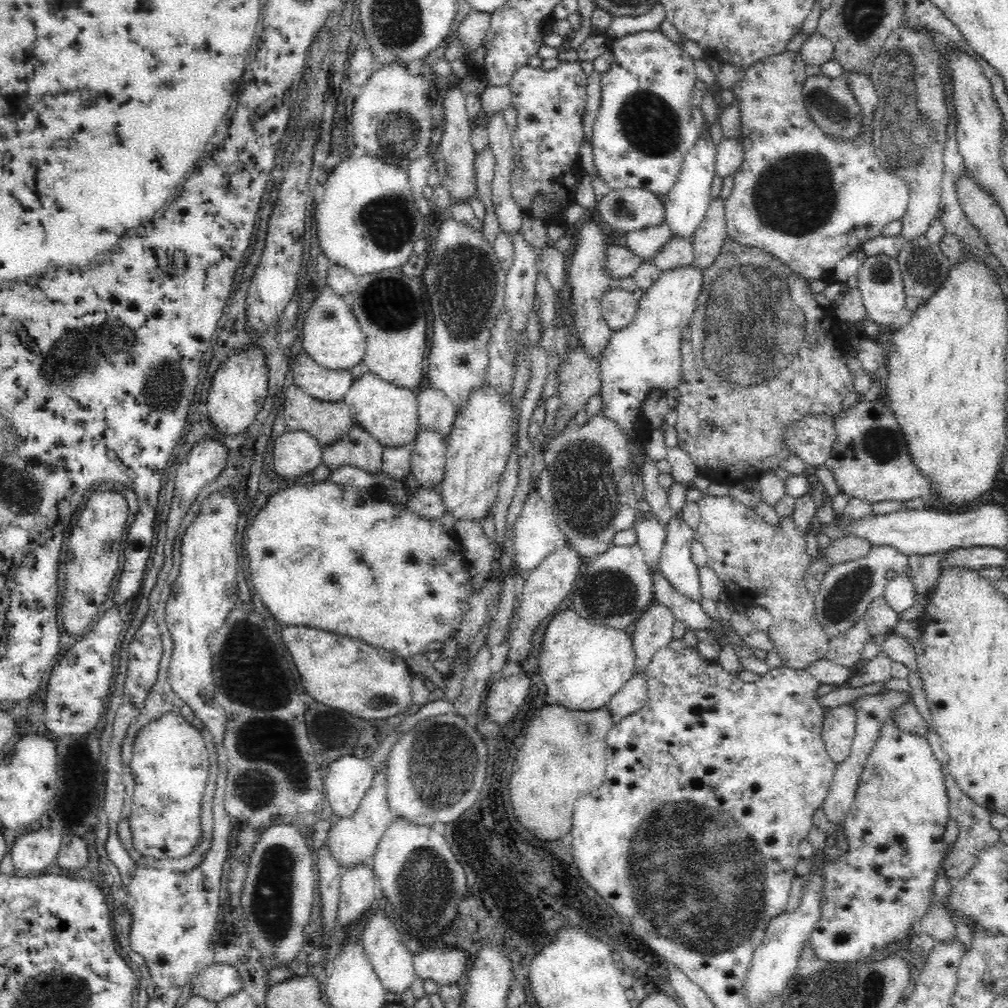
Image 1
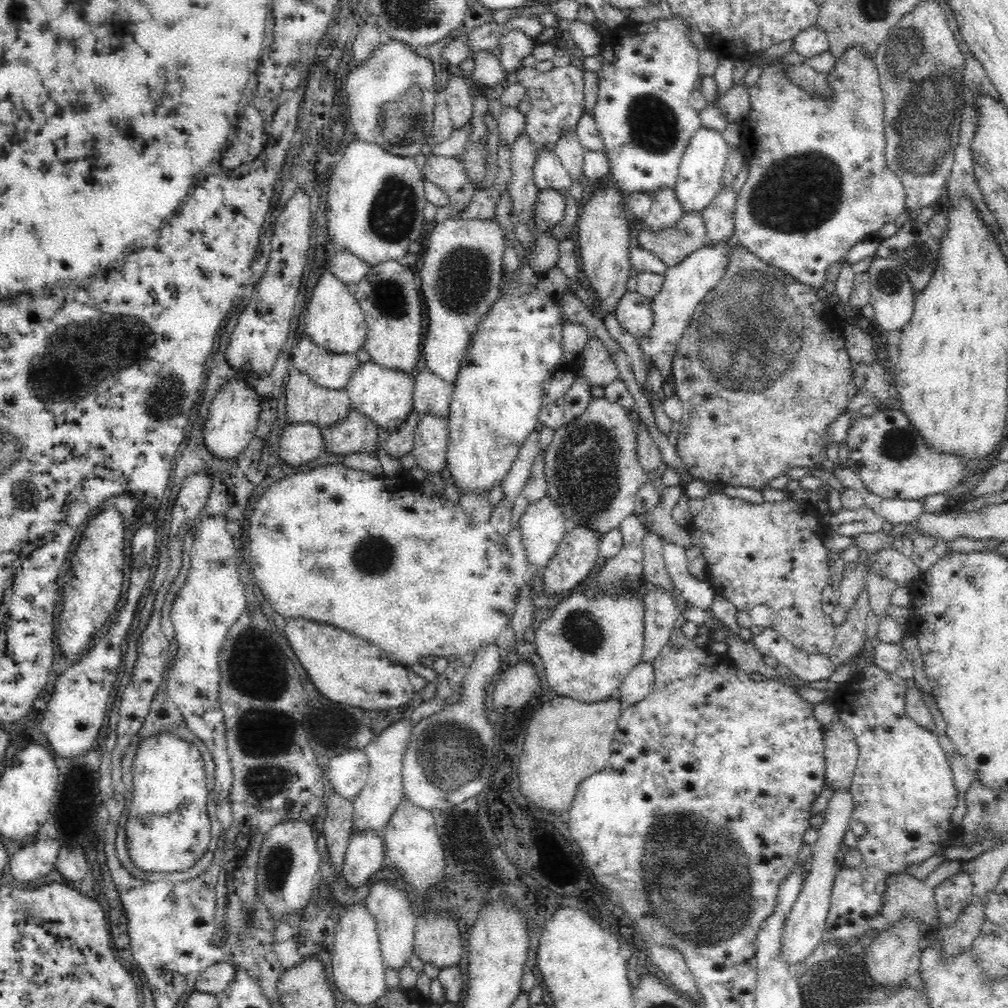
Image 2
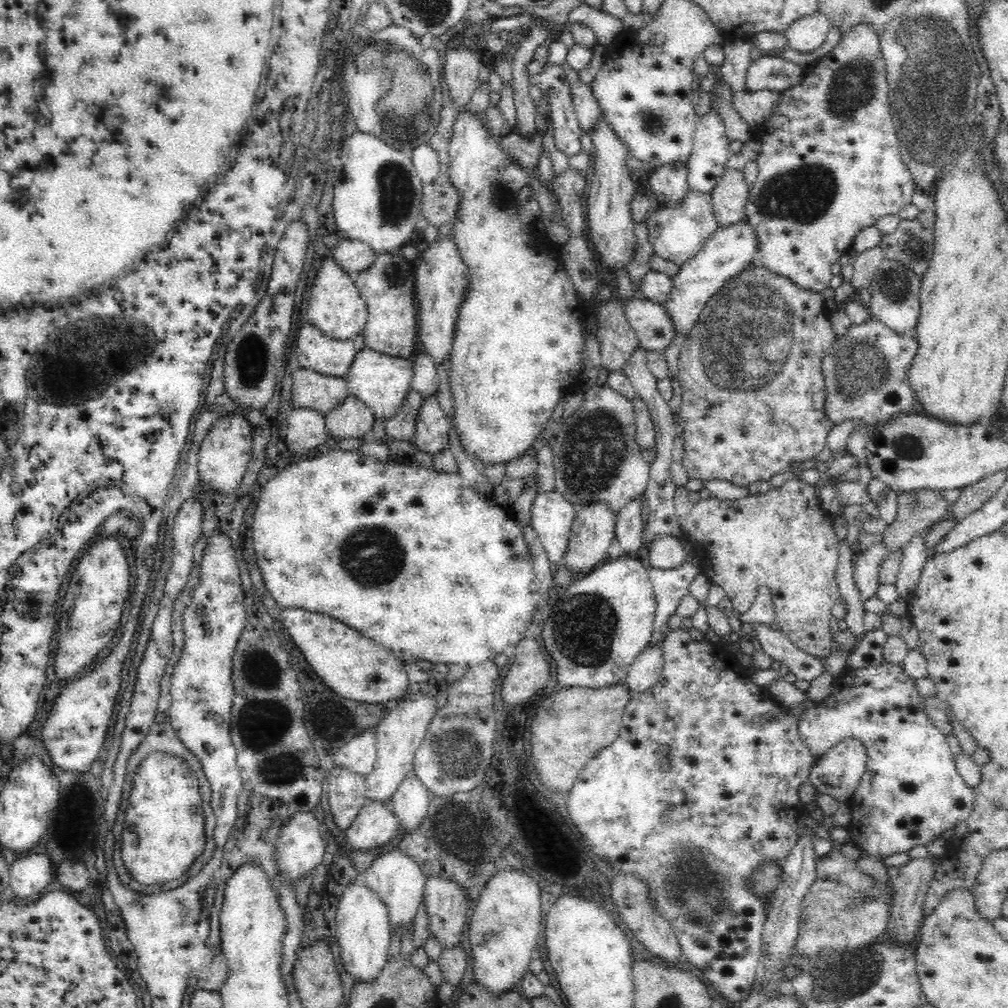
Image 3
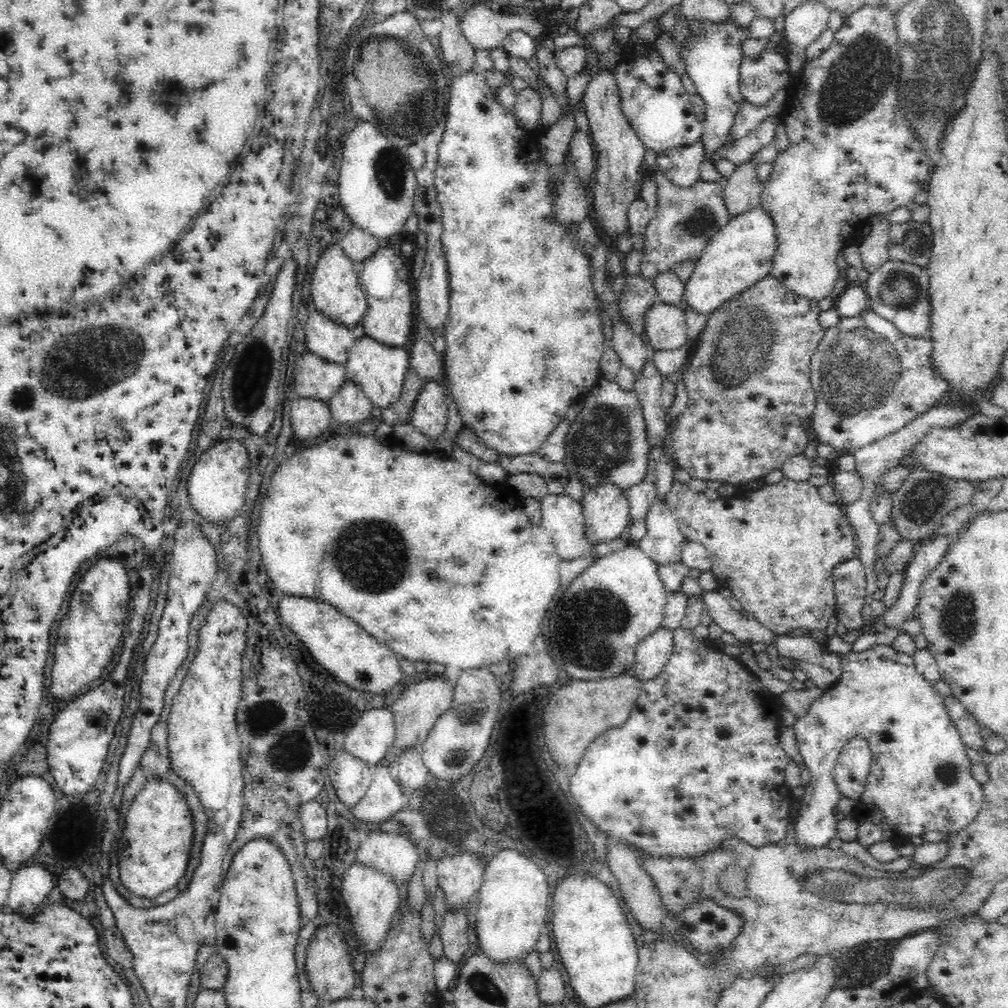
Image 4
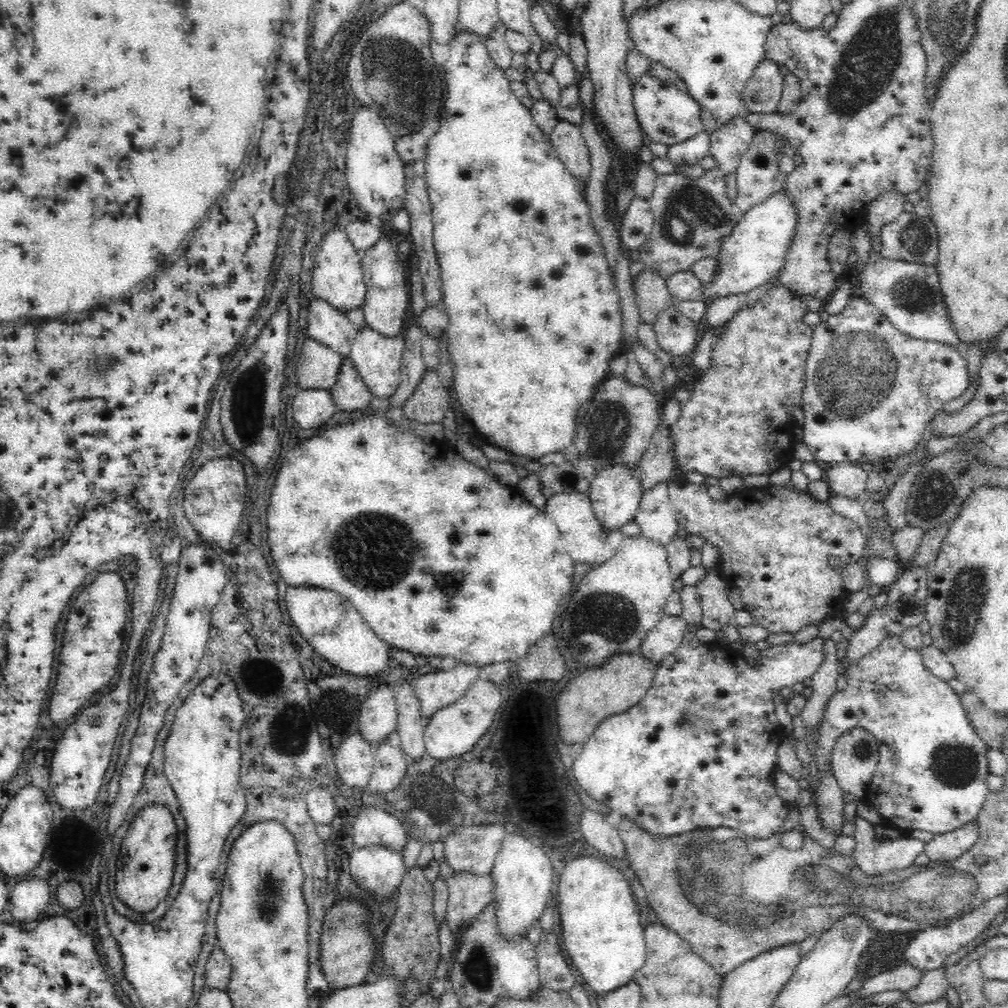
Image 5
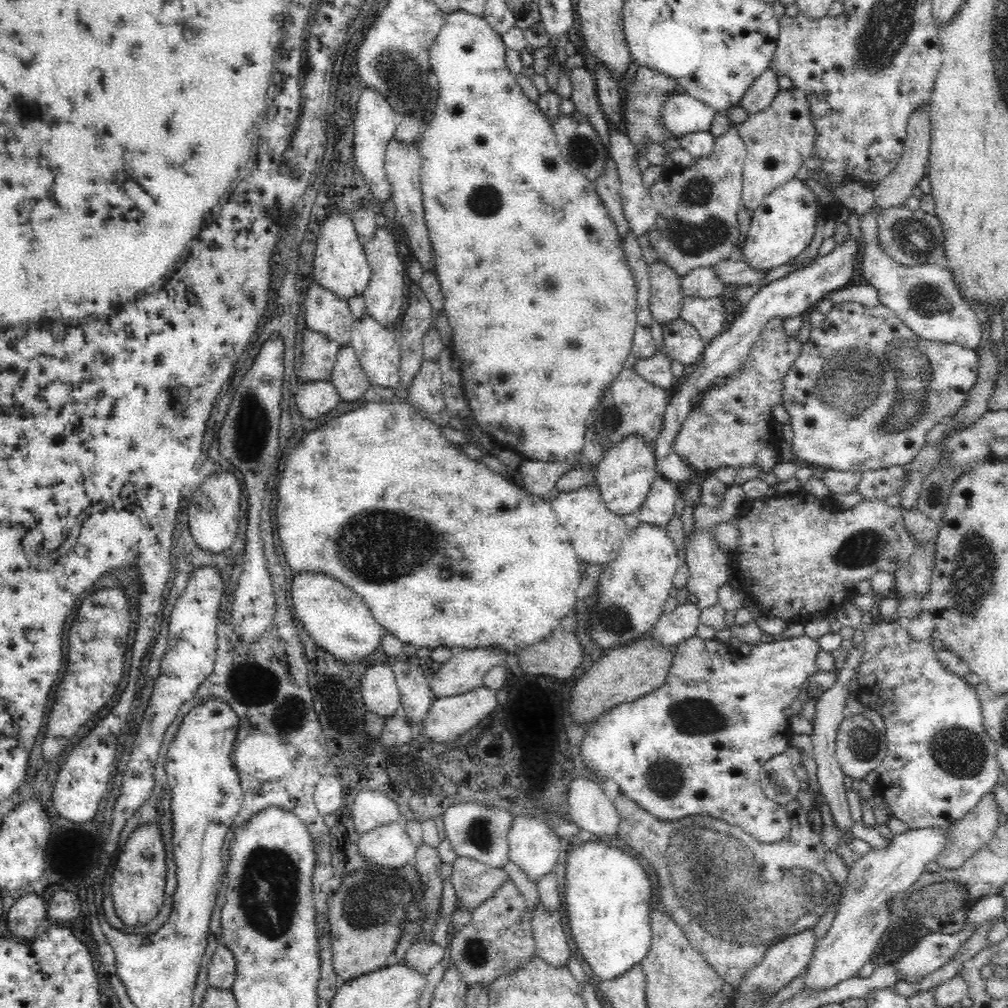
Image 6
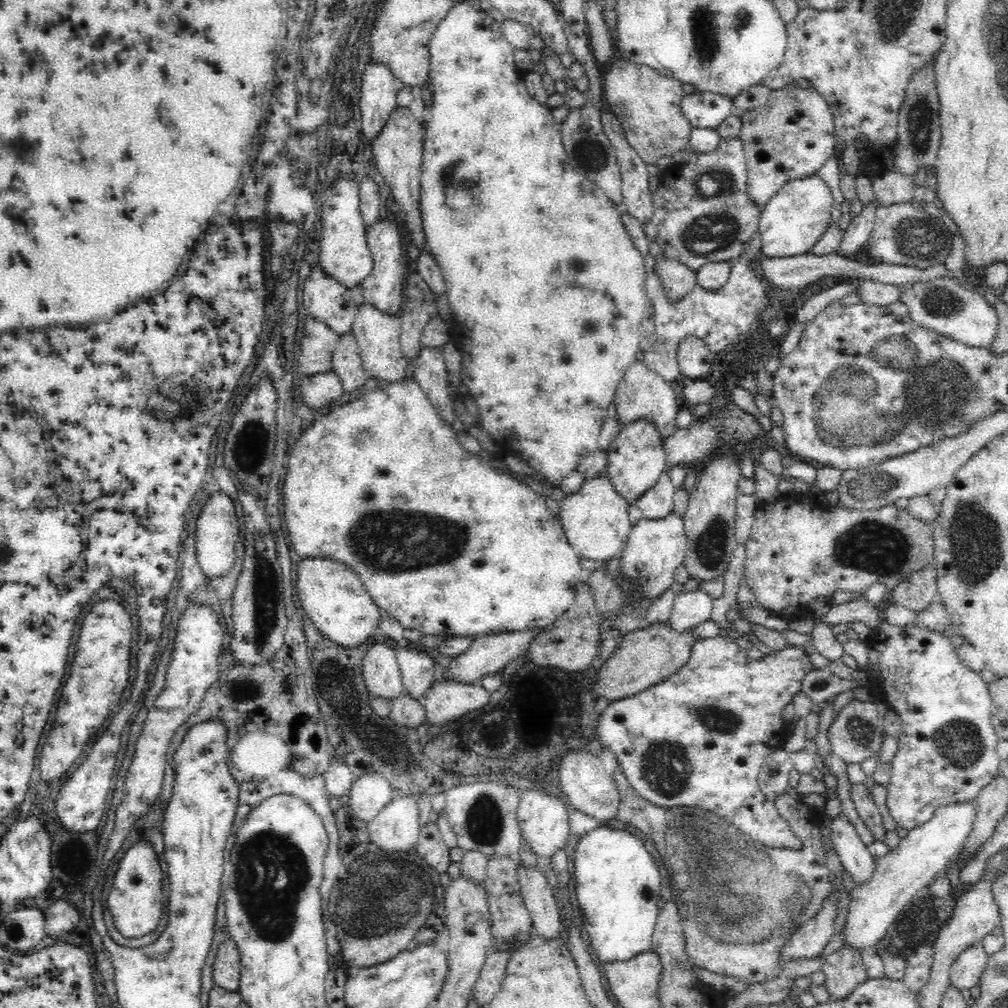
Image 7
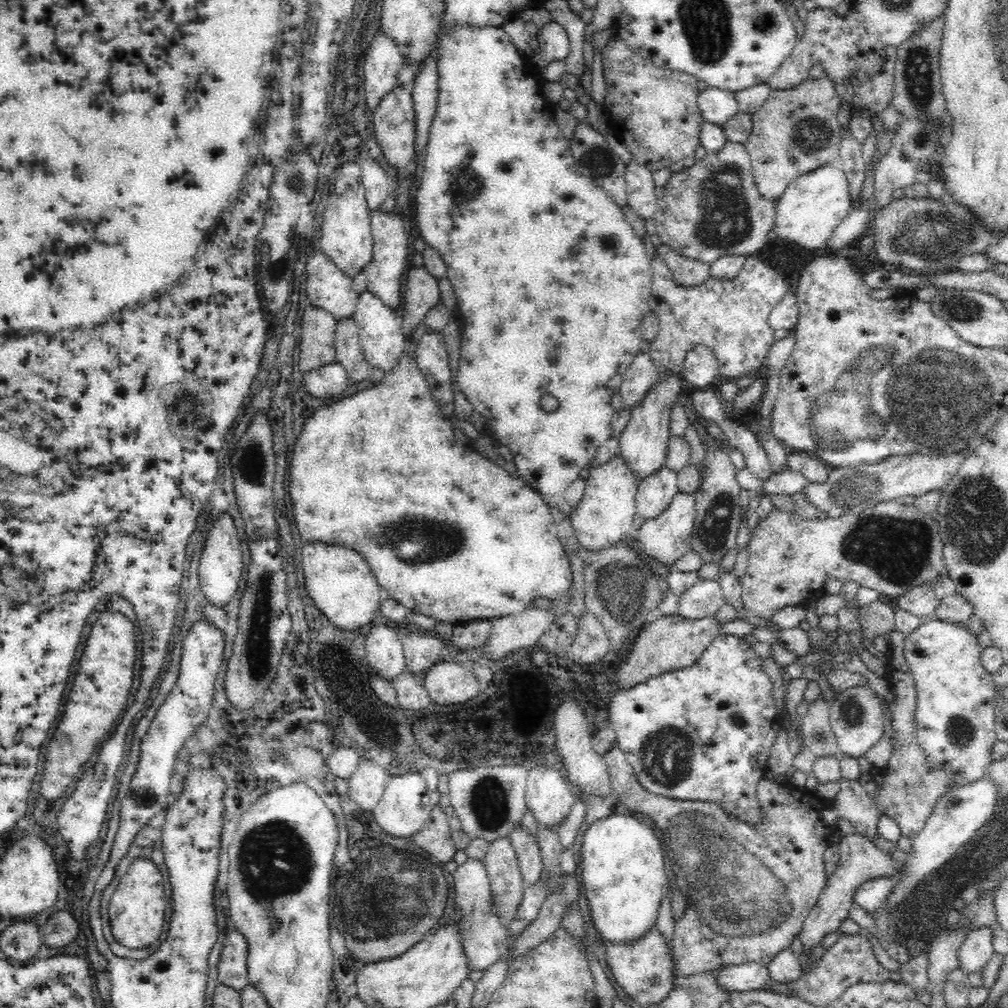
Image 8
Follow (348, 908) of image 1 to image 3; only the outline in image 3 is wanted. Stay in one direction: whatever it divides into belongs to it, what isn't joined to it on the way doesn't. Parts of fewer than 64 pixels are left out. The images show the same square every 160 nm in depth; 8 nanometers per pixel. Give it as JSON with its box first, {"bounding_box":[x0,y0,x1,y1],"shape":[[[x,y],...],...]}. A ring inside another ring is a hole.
{"bounding_box":[346,801,400,850],"shape":[[[368,801],[350,824],[346,836],[352,850],[378,850],[391,842],[400,828],[390,801],[374,803]]]}

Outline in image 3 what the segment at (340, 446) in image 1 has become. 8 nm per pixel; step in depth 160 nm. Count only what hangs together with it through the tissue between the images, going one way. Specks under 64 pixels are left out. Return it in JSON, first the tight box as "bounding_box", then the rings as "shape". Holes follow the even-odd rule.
{"bounding_box":[325,394,375,438],"shape":[[[349,394],[325,414],[325,425],[336,438],[356,438],[372,431],[375,417],[366,404]]]}

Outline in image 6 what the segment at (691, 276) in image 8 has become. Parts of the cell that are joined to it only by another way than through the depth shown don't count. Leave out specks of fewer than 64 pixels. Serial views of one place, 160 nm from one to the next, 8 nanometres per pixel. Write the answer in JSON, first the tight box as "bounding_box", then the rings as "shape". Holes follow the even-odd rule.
{"bounding_box":[649,260,683,323],"shape":[[[656,260],[649,265],[651,295],[649,308],[651,316],[658,323],[668,323],[679,317],[683,298],[681,278],[671,266]]]}

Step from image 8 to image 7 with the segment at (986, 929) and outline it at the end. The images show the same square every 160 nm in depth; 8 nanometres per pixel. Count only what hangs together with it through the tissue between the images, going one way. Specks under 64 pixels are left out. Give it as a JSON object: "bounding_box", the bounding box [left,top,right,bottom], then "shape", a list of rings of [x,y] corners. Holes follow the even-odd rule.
{"bounding_box":[950,942,989,990],"shape":[[[983,942],[972,944],[964,952],[960,952],[954,964],[950,966],[950,984],[958,990],[966,990],[979,984],[989,956]]]}

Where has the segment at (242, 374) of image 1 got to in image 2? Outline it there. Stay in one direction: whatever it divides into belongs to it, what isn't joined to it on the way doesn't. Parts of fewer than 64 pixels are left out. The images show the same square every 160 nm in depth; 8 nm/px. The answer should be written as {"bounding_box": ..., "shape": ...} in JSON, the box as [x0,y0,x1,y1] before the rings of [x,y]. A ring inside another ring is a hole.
{"bounding_box":[204,380,260,460],"shape":[[[232,380],[216,394],[204,426],[204,444],[212,456],[220,460],[234,460],[247,449],[258,426],[260,412],[258,399],[255,390],[242,380]]]}

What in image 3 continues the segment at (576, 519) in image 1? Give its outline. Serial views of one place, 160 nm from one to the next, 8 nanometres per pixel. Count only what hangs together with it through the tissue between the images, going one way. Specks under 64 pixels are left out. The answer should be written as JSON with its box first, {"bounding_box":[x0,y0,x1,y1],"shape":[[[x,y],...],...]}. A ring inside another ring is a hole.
{"bounding_box":[551,384,651,513],"shape":[[[608,384],[584,392],[580,408],[565,419],[551,446],[554,454],[554,490],[576,506],[607,502],[617,513],[630,498],[644,492],[651,464],[644,459],[637,443],[637,426],[633,402],[610,389]]]}

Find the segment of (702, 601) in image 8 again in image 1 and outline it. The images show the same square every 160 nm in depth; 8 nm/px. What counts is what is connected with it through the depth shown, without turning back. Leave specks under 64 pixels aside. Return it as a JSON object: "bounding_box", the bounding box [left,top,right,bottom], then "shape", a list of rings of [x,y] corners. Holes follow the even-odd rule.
{"bounding_box":[607,672,647,723],"shape":[[[634,672],[625,682],[624,686],[610,699],[607,707],[615,723],[620,722],[624,716],[636,712],[647,701],[647,680],[642,672]]]}

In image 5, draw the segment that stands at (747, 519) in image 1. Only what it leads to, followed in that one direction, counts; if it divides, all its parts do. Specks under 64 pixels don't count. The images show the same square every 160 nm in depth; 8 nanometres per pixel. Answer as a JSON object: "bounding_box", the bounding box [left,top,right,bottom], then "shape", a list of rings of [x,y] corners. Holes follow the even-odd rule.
{"bounding_box":[667,467,901,634],"shape":[[[789,467],[782,468],[769,476],[771,483],[767,487],[750,488],[746,498],[734,496],[722,501],[712,499],[705,485],[688,483],[678,474],[667,480],[668,494],[677,522],[680,526],[684,526],[687,533],[699,534],[718,548],[721,554],[718,567],[721,569],[722,576],[730,585],[738,588],[744,608],[753,616],[753,623],[776,634],[795,633],[803,626],[819,625],[824,618],[834,616],[832,606],[838,606],[838,602],[845,601],[846,598],[841,573],[844,565],[866,564],[866,560],[870,557],[887,558],[898,564],[901,562],[891,537],[894,531],[885,519],[883,501],[868,498],[862,502],[862,509],[868,519],[868,532],[862,532],[859,524],[836,514],[828,503],[816,499],[809,489],[790,489],[788,487],[790,473]],[[830,557],[838,558],[838,566],[830,564]]]}

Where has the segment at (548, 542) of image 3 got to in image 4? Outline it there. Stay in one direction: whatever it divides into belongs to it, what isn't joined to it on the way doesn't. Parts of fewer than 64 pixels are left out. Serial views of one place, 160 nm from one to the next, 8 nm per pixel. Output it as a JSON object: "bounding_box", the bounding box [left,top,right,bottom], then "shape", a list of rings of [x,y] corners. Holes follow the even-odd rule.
{"bounding_box":[541,493,629,560],"shape":[[[548,493],[544,498],[541,498],[541,503],[543,514],[541,525],[556,545],[562,560],[574,560],[586,555],[596,559],[602,558],[617,550],[622,550],[624,546],[629,544],[627,537],[618,537],[606,542],[589,542],[585,535],[582,503],[576,498],[570,498],[567,494]]]}

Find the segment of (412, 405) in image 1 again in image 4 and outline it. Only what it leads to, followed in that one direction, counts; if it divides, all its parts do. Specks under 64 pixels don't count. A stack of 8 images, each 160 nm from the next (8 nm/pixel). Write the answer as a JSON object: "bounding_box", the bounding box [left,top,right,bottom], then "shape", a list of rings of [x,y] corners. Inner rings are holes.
{"bounding_box":[345,334,410,409],"shape":[[[364,334],[350,350],[348,361],[345,363],[346,378],[364,391],[373,406],[383,409],[400,399],[409,361],[410,354],[406,348],[388,347]]]}

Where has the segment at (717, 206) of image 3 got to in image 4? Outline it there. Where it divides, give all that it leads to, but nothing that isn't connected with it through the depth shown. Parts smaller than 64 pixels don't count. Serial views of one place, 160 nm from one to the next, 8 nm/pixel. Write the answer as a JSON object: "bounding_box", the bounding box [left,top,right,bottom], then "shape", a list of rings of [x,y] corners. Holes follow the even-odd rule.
{"bounding_box":[723,154,764,217],"shape":[[[752,154],[752,157],[748,161],[737,165],[730,178],[726,181],[723,190],[723,199],[732,217],[744,214],[748,212],[748,209],[761,206],[761,194],[764,190],[764,182],[757,178],[757,168],[760,163],[762,162],[757,160],[757,154]]]}

